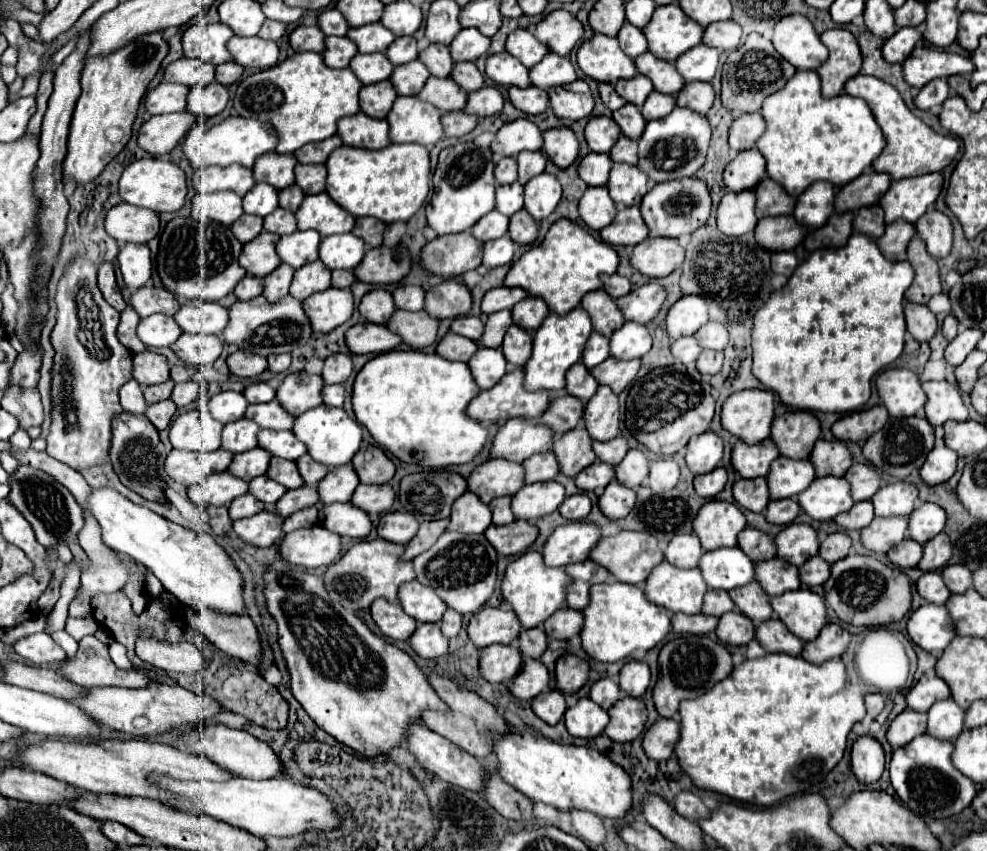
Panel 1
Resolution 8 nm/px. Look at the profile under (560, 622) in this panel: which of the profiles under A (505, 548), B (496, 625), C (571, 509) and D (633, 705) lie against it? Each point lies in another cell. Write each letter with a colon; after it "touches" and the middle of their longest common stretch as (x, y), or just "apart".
A: apart
B: apart
C: apart
D: apart

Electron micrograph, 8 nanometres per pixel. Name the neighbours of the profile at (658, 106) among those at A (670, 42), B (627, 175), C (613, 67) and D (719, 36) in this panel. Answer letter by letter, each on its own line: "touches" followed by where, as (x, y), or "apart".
A: apart
B: apart
C: apart
D: apart

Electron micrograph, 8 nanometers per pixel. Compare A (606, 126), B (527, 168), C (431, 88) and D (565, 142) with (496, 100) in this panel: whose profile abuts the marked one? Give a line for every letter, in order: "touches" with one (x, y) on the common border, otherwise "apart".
A: apart
B: apart
C: touches (465, 102)
D: apart

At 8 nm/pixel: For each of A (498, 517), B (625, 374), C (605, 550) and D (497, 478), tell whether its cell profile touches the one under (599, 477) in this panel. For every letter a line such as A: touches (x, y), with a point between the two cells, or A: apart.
A: apart
B: apart
C: apart
D: apart

